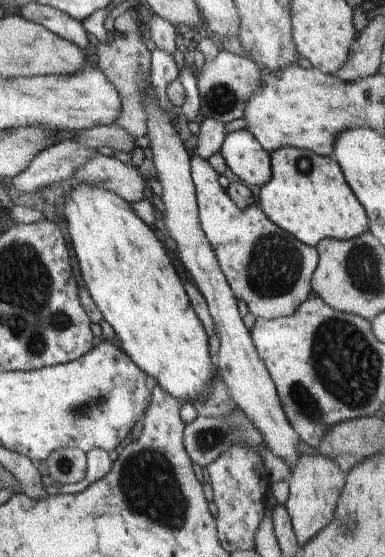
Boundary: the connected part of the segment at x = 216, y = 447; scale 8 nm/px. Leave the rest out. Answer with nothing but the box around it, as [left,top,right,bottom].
[184,407,265,467]

